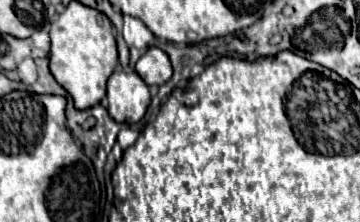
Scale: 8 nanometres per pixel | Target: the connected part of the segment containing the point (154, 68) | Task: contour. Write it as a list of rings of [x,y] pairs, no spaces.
[[[148,48],[140,60],[136,62],[136,72],[142,76],[142,80],[148,86],[162,86],[164,82],[170,80],[172,76],[172,66],[170,66],[170,58],[164,50],[160,48]]]

